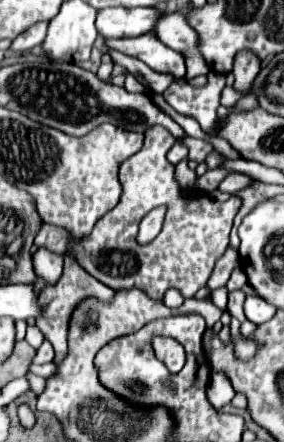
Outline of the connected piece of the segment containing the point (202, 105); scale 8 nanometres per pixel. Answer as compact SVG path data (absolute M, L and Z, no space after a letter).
M214 72L208 74L208 84L204 88L196 88L186 80L174 80L162 96L180 114L196 116L202 130L208 130L218 122L216 108L220 106L220 92L224 88L224 82L226 76Z

